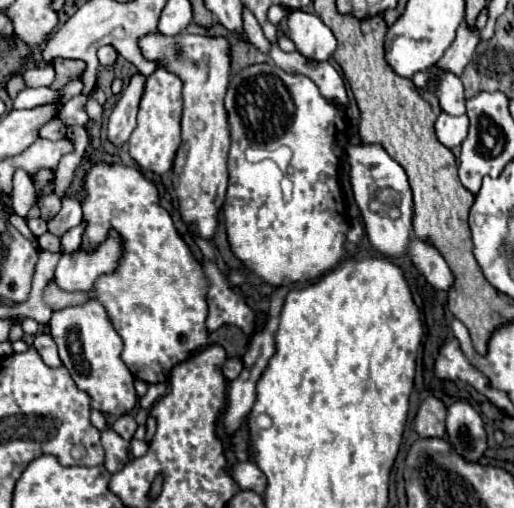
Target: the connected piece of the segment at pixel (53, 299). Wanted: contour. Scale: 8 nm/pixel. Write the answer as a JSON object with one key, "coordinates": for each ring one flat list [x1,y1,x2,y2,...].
{"coordinates":[[50,281,50,283,46,285,46,289,44,289,44,301,46,301,54,311,64,309,66,305,78,305,78,303,82,303,82,301,86,301,86,299,90,299,88,293,66,293,66,291,58,289,58,287,54,285,54,281]]}

